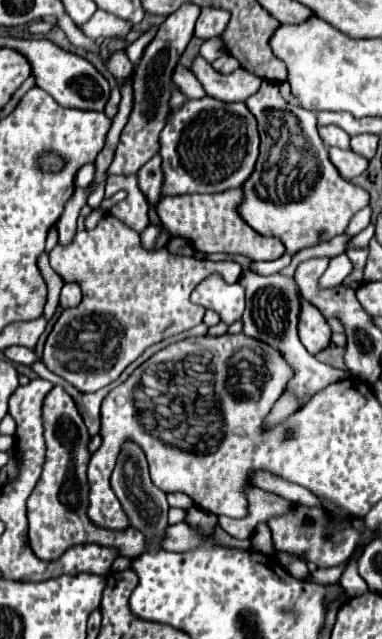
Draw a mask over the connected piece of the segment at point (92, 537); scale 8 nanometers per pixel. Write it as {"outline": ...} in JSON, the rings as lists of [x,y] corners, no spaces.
{"outline":[[[56,385],[44,399],[44,437],[46,437],[46,467],[28,497],[28,539],[30,547],[42,561],[58,559],[68,547],[78,543],[98,543],[106,547],[118,547],[120,555],[136,559],[144,549],[144,535],[134,527],[124,531],[104,529],[88,519],[88,463],[90,463],[90,437],[84,421],[76,409],[74,399]]]}

